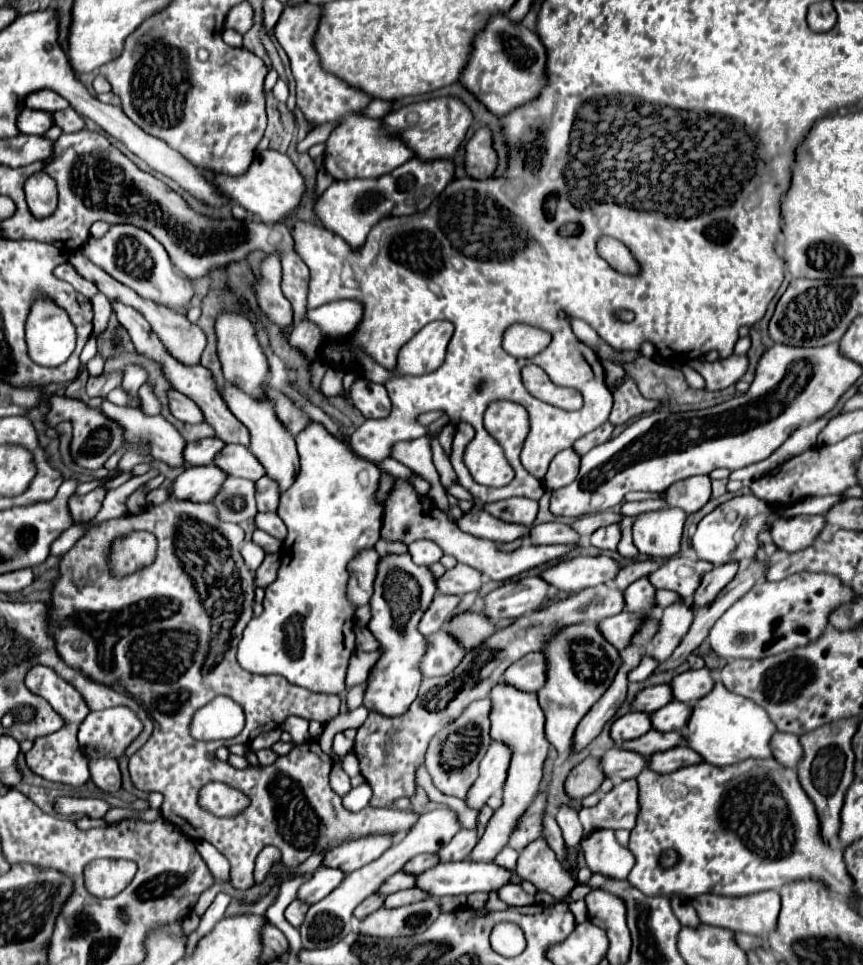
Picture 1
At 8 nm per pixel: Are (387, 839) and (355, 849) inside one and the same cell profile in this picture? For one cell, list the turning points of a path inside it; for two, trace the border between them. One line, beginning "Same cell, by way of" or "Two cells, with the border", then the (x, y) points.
Same cell, by way of (371, 843)

